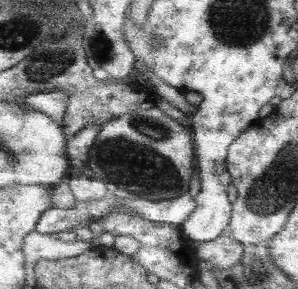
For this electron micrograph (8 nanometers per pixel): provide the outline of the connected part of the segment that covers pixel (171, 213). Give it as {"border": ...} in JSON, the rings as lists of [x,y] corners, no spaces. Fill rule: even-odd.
{"border":[[[189,193],[179,198],[155,202],[145,199],[126,201],[128,208],[136,209],[136,214],[145,220],[161,224],[183,224],[189,215],[198,207],[196,197]]]}

